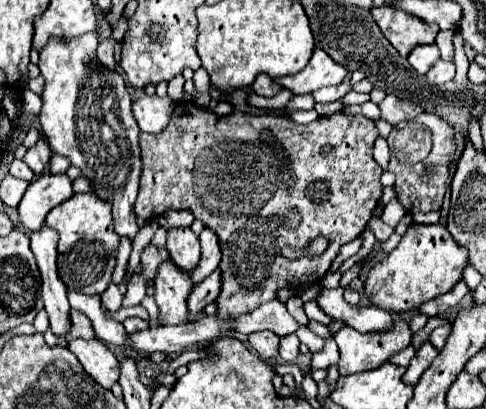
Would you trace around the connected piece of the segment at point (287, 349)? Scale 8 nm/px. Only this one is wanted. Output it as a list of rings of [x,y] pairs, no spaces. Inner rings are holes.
[[[292,333],[292,335],[286,335],[280,339],[280,357],[288,363],[292,363],[296,357],[298,357],[298,347],[300,347],[300,341],[298,337]]]

